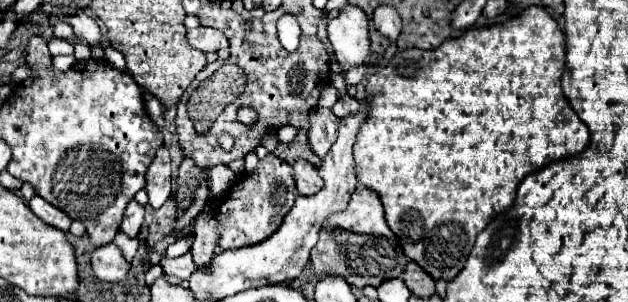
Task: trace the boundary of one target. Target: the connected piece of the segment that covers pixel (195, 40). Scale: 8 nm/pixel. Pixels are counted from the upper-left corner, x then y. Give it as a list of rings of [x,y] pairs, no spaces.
[[[198,26],[186,32],[188,44],[200,52],[218,52],[220,48],[228,48],[228,40],[220,30]]]

